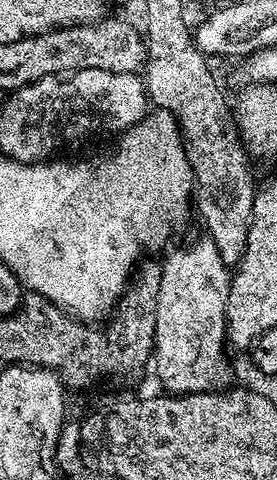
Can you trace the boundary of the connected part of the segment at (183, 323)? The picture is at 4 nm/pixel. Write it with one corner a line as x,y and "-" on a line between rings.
202,235
194,245
185,245
177,249
169,258
164,258
161,266
161,282
159,283
159,295
157,296
157,318
155,319
155,365
157,361
157,377
166,385
168,392
173,395
184,395
187,393
211,393
221,391
230,384
229,361
225,358
227,350
227,338
225,336
225,312
227,311
227,295
231,284
230,266
223,263
219,255
219,247
215,245
212,237

